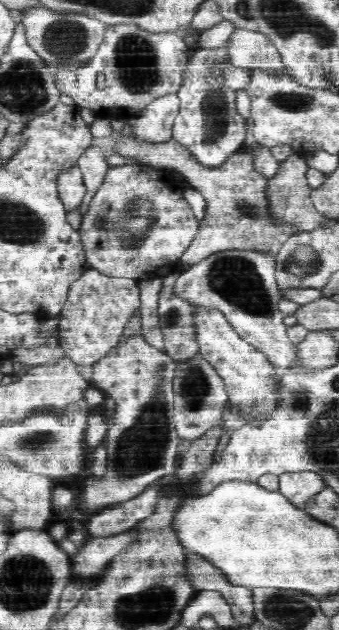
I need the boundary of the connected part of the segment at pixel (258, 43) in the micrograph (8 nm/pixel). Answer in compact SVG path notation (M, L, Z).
M244 28L232 30L225 43L225 60L242 69L262 69L272 75L287 74L275 46L259 32Z

